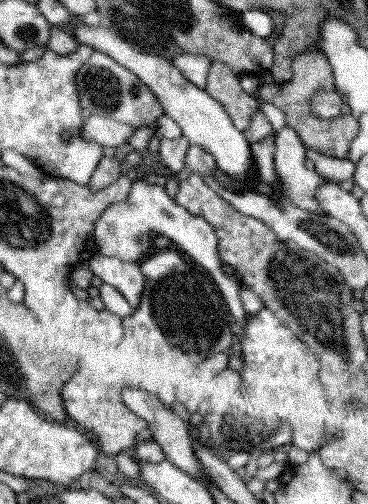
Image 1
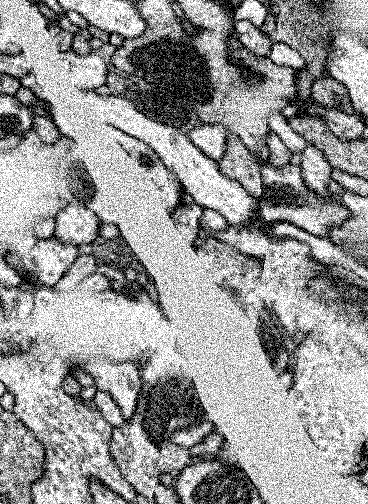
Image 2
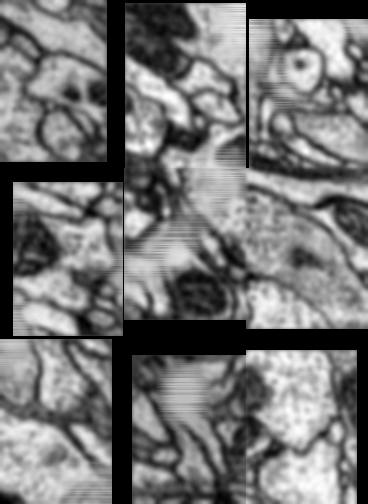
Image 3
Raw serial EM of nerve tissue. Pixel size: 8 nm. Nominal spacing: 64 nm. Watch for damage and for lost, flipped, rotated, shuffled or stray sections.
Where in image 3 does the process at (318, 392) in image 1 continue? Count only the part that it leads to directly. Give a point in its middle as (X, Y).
(278, 376)

